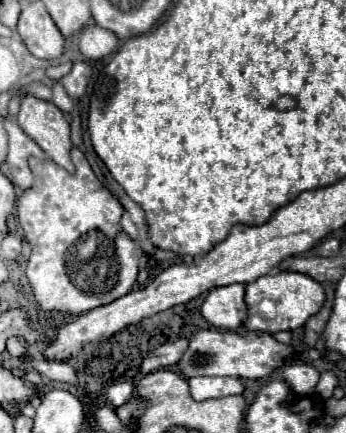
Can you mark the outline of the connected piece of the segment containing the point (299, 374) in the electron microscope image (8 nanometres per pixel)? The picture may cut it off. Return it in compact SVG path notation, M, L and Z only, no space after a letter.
M289 364L283 368L283 380L289 384L293 394L311 396L315 394L319 372L311 364Z

